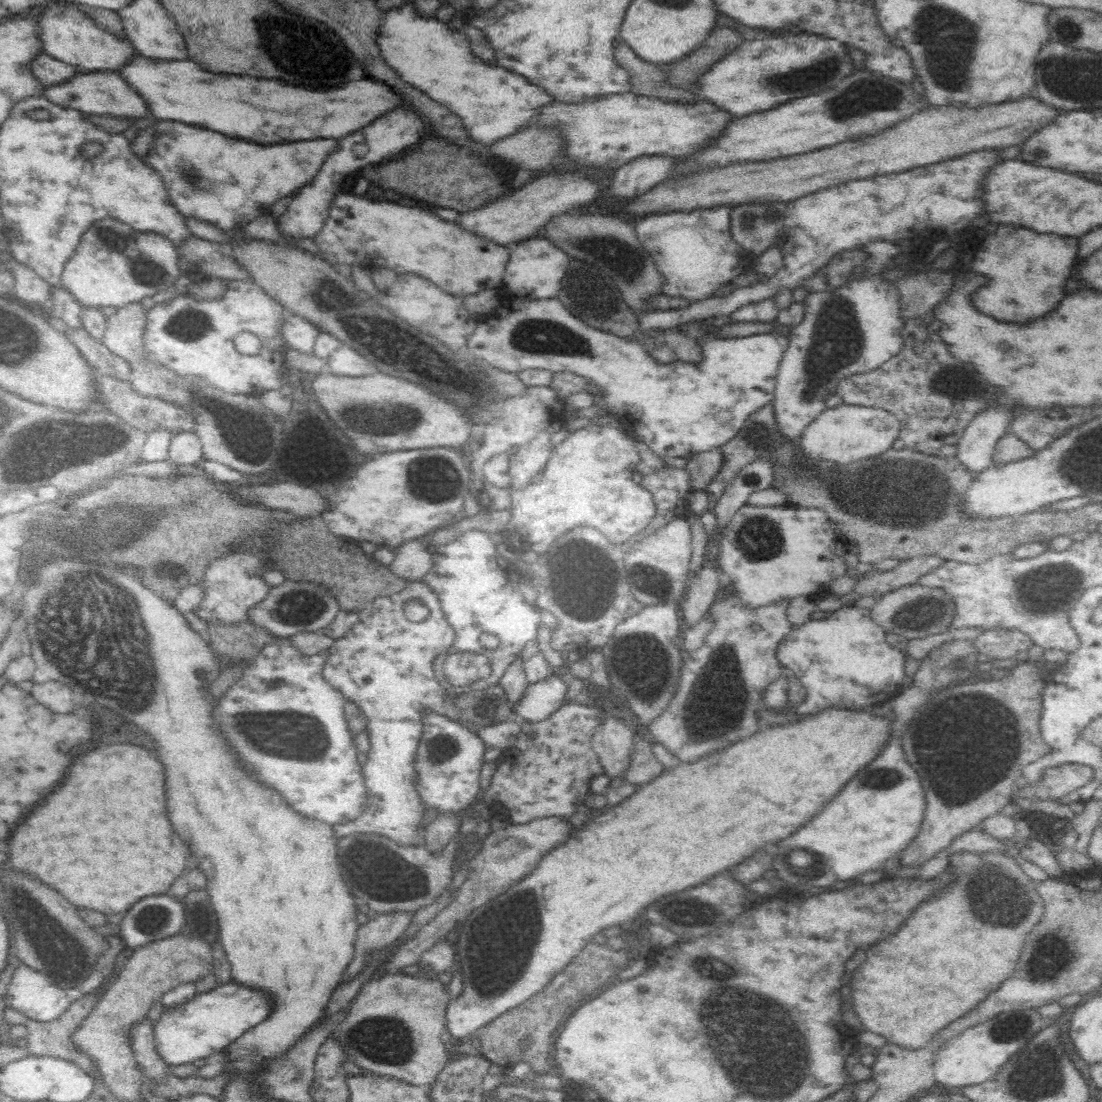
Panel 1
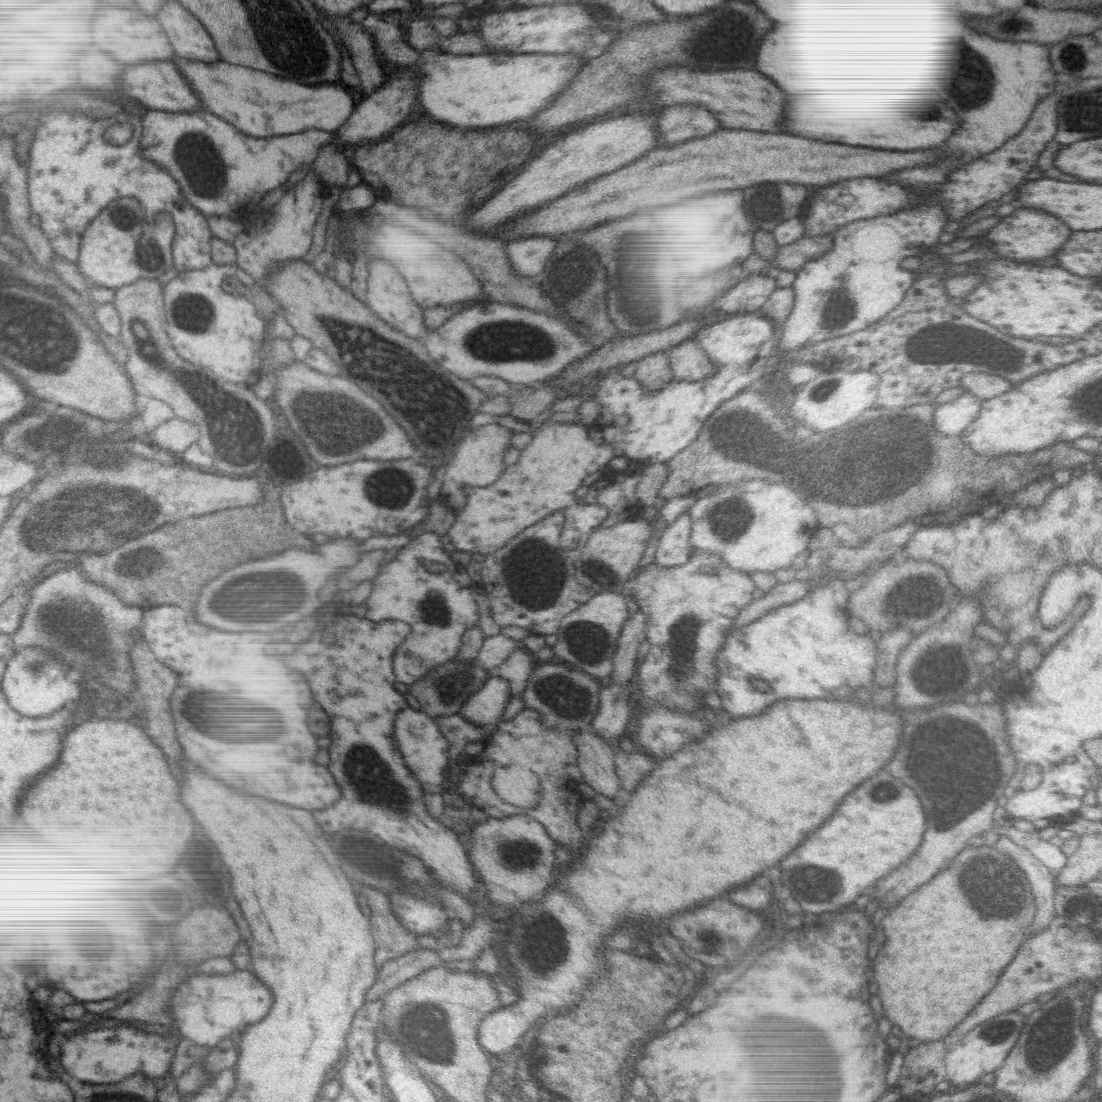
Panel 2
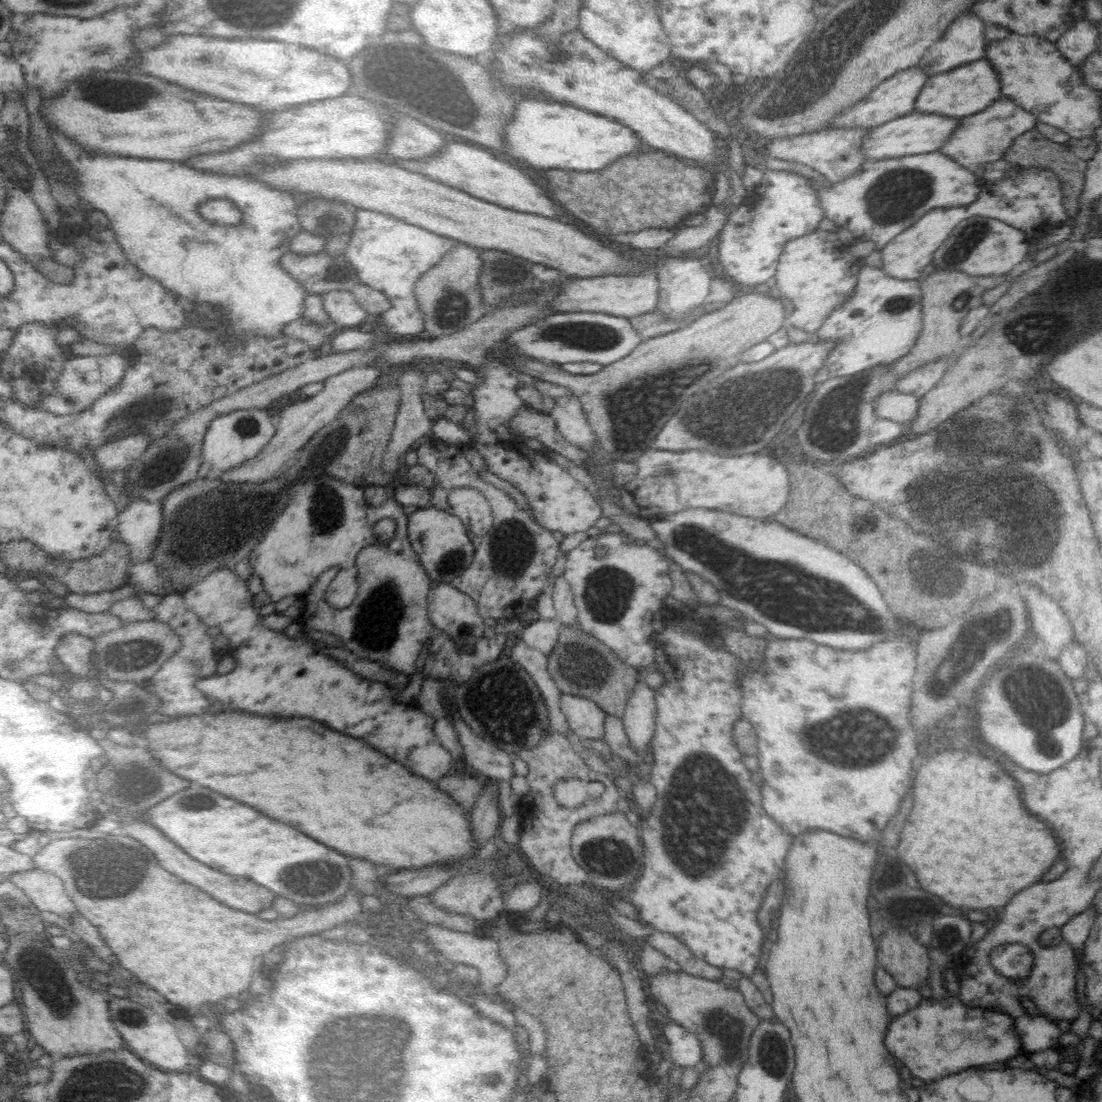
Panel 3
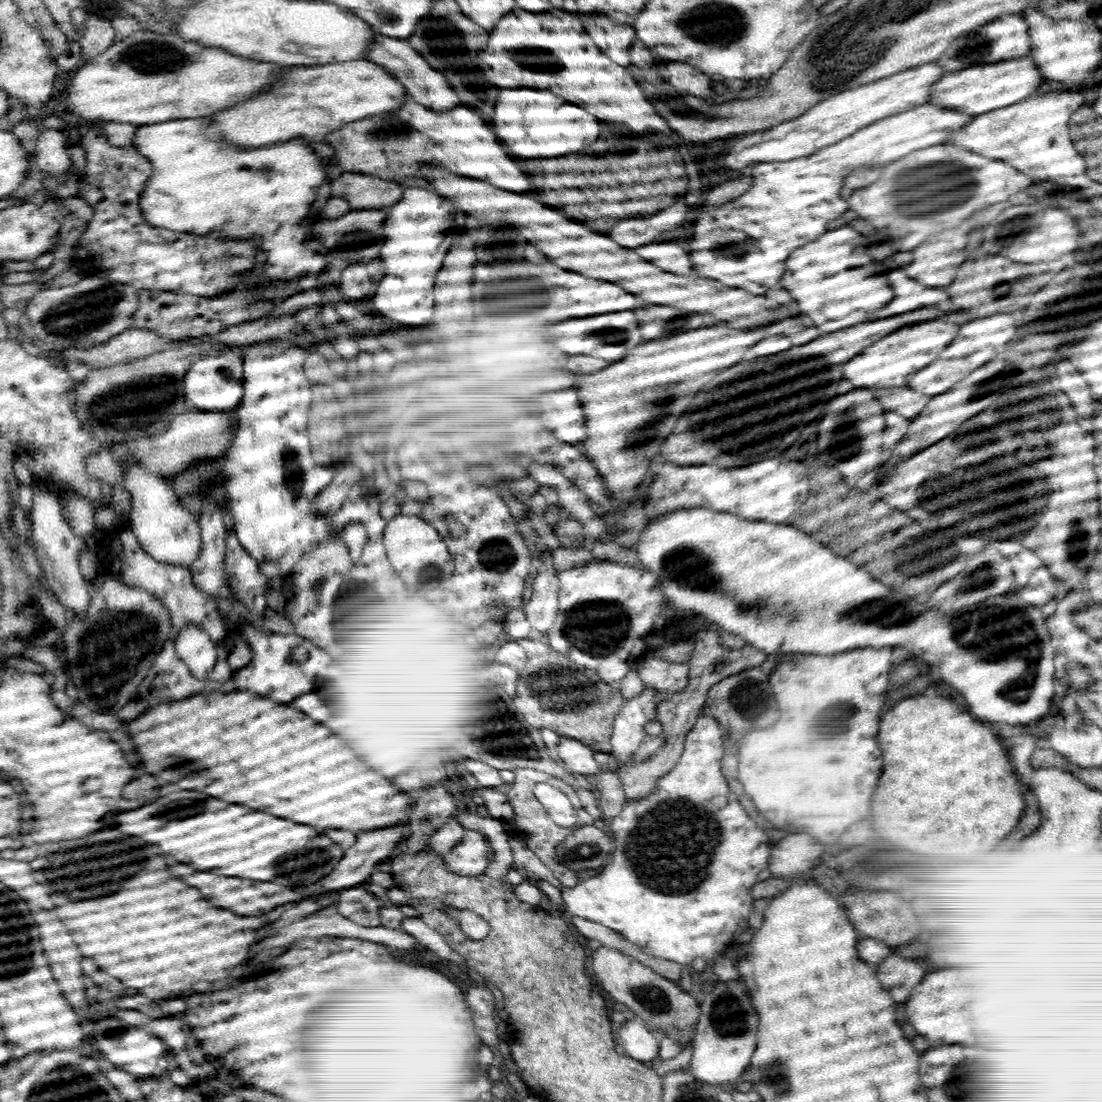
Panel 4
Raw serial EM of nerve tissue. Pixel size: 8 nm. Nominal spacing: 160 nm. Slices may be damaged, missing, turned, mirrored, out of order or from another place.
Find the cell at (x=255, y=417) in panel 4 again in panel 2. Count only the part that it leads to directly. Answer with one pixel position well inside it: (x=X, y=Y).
(x=759, y=528)

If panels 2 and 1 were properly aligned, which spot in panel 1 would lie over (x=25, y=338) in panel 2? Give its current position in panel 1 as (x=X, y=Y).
(x=12, y=353)

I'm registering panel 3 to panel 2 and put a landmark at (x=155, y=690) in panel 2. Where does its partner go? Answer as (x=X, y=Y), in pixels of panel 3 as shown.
(x=914, y=723)

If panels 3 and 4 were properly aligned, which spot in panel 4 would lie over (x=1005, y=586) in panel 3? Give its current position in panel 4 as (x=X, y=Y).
(x=988, y=551)

